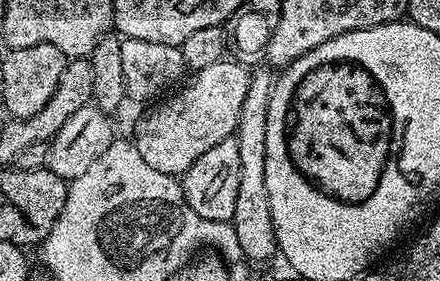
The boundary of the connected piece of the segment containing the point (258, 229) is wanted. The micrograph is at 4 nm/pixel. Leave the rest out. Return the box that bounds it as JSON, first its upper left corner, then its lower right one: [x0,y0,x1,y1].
[231,67,278,261]

